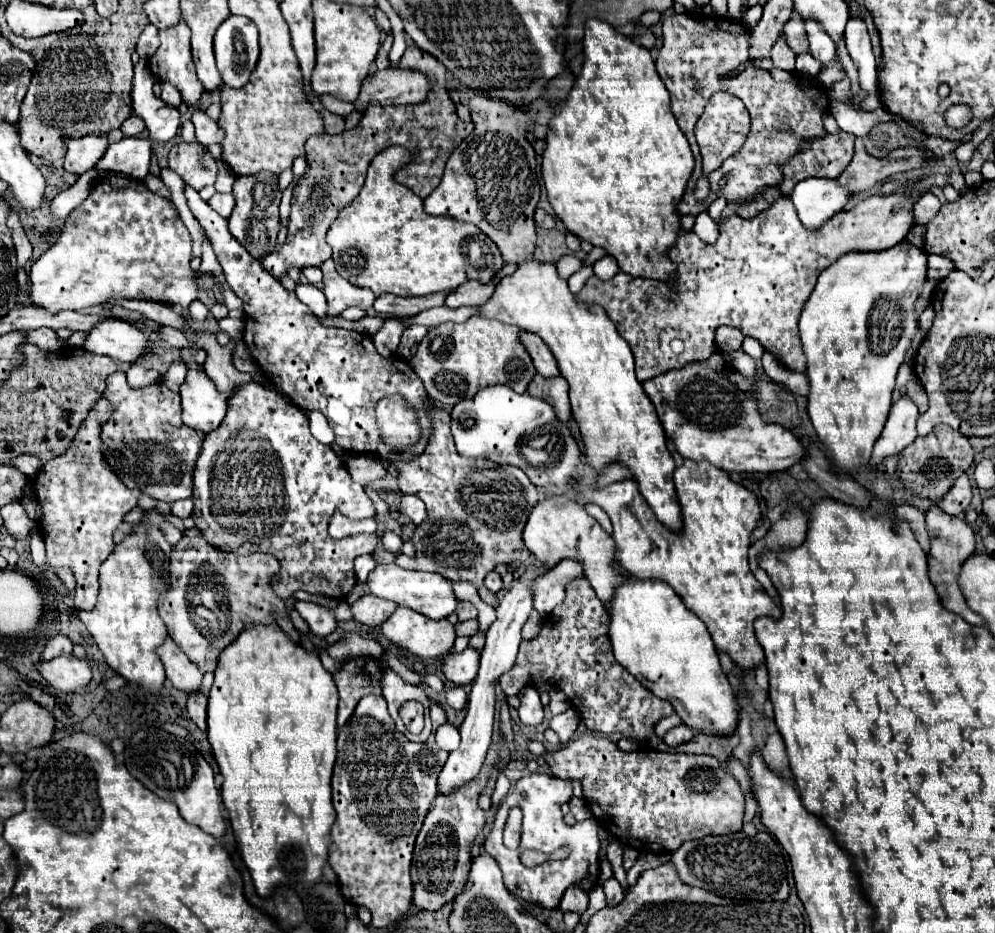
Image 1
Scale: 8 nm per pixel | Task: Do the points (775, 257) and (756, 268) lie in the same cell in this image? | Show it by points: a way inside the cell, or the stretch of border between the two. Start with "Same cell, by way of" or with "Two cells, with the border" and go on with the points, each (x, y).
Same cell, by way of (761, 267)

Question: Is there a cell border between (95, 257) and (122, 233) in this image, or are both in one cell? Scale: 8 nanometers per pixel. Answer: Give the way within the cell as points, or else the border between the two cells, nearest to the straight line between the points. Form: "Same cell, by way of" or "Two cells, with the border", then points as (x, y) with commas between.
Same cell, by way of (103, 245)

